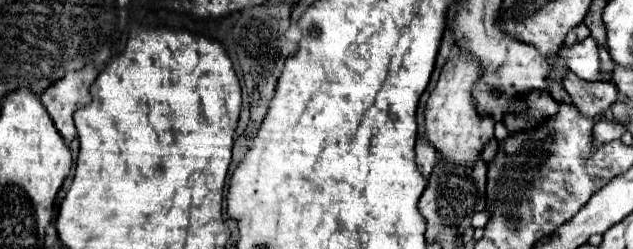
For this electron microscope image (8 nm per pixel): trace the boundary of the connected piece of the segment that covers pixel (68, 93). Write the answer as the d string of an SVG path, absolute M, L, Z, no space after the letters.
M86 65L76 73L64 75L58 83L54 83L50 89L46 89L40 95L42 105L46 107L46 111L54 121L54 127L68 145L76 137L72 115L76 109L90 103L90 83L94 83L96 77L98 77L98 69Z

